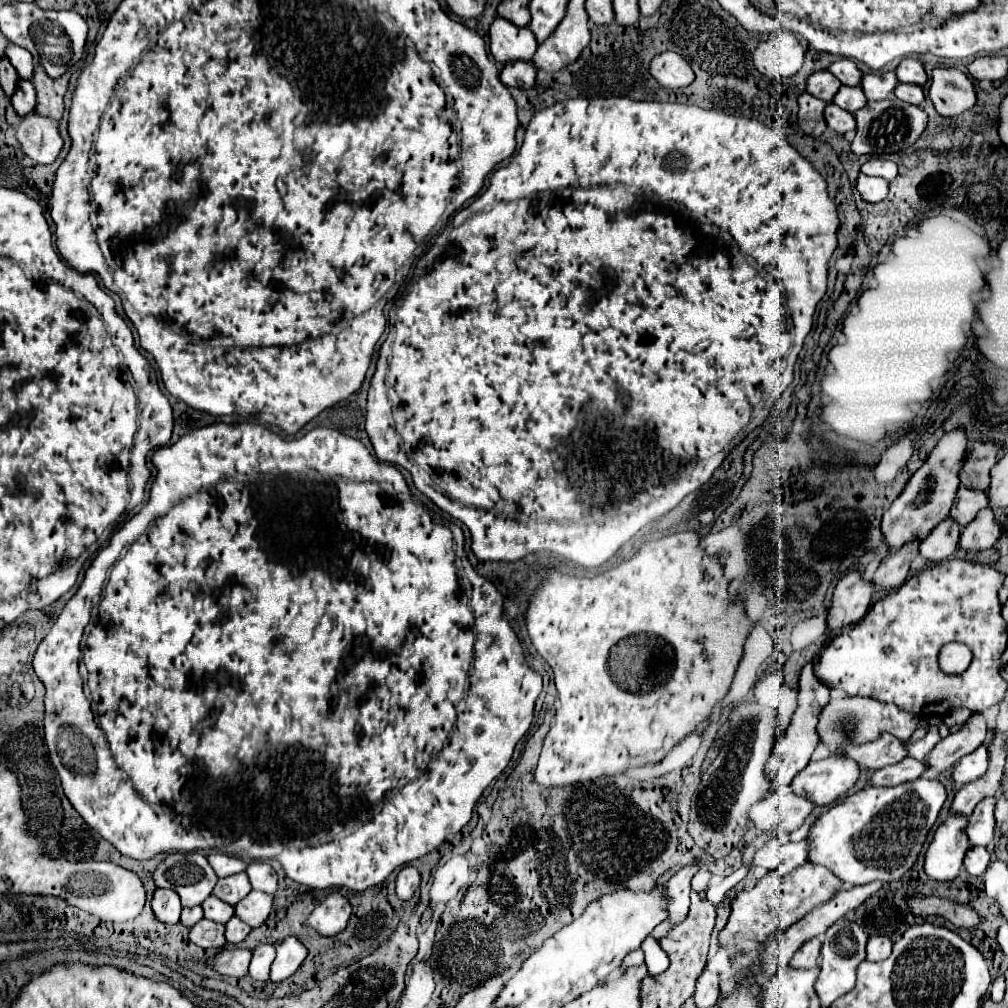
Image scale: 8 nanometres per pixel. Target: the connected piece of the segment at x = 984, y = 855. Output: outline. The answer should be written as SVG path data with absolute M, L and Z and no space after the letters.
M970 847L964 857L964 869L970 875L982 875L990 863L990 853L986 847Z

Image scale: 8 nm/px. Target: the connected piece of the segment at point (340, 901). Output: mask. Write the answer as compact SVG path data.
M332 893L320 905L316 905L316 909L312 911L306 923L308 927L316 929L320 935L332 937L344 931L350 915L352 915L352 907L348 899L342 897L340 893Z

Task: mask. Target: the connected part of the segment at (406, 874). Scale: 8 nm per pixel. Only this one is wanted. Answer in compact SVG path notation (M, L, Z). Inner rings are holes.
M404 867L398 873L398 879L396 879L396 893L398 893L398 897L402 901L408 901L408 899L414 897L418 887L420 887L420 873L414 867Z

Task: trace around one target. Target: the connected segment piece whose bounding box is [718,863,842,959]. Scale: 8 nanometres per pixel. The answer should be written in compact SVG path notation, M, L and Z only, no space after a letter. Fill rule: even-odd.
M806 863L804 867L792 871L788 877L778 879L774 871L770 871L754 889L738 893L736 901L732 903L732 915L726 927L720 931L720 945L730 951L730 959L738 957L738 953L748 953L754 945L762 943L770 937L772 931L778 927L788 929L796 921L800 921L806 913L810 913L816 905L826 903L832 899L836 889L840 887L840 879L834 877L826 867Z

